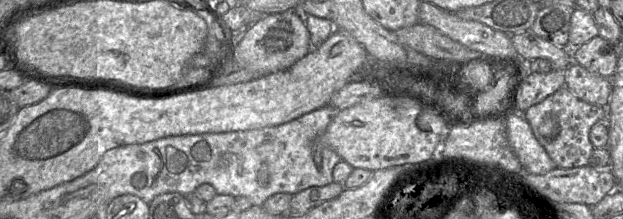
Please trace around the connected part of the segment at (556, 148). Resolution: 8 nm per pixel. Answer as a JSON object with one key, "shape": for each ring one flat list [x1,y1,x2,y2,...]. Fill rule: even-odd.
{"shape":[[566,86,543,101,529,107,524,113,534,136,559,168,589,165,594,147,589,133,592,126,606,118,606,107,587,103,575,96]]}

